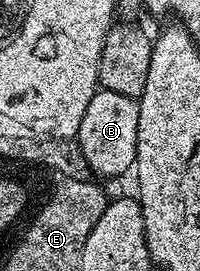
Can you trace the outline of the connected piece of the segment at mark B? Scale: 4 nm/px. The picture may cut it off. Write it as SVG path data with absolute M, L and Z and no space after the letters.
M109 89L96 90L93 94L93 102L89 102L85 110L85 118L81 118L77 143L84 155L86 167L96 172L99 176L119 176L122 172L130 173L135 166L137 154L137 118L139 117L139 105L133 97L125 94L117 94Z

